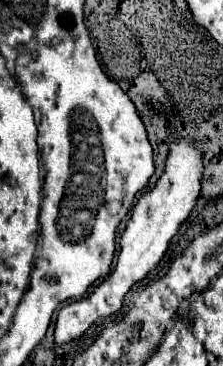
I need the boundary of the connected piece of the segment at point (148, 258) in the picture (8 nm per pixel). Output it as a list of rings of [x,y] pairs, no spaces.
[[[172,141],[170,143],[170,155],[166,161],[166,171],[158,179],[152,191],[144,193],[138,203],[132,209],[130,221],[126,223],[126,229],[120,239],[120,253],[116,267],[112,273],[98,285],[98,289],[84,301],[74,301],[70,305],[64,305],[56,317],[56,345],[68,343],[76,337],[80,337],[98,317],[108,317],[112,313],[117,313],[122,307],[124,295],[130,291],[130,287],[140,281],[142,277],[152,271],[162,255],[168,249],[170,239],[176,235],[178,227],[182,221],[190,215],[190,211],[196,205],[198,193],[200,193],[200,179],[202,179],[202,157],[198,147],[192,141]]]

